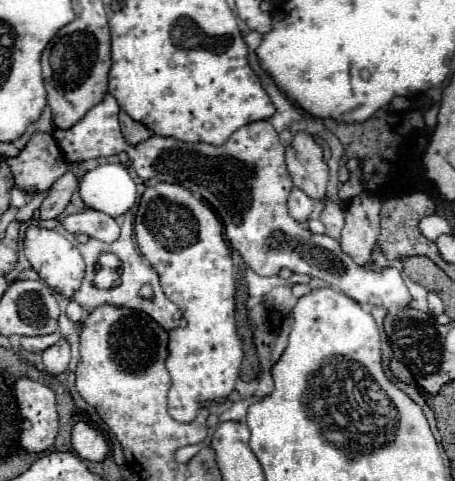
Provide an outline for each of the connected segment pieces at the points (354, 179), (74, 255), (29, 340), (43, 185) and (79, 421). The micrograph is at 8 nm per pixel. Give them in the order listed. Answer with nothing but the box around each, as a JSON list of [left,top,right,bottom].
[[339,174,363,200],[23,226,85,298],[21,332,61,352],[7,134,67,192],[71,412,109,462]]

